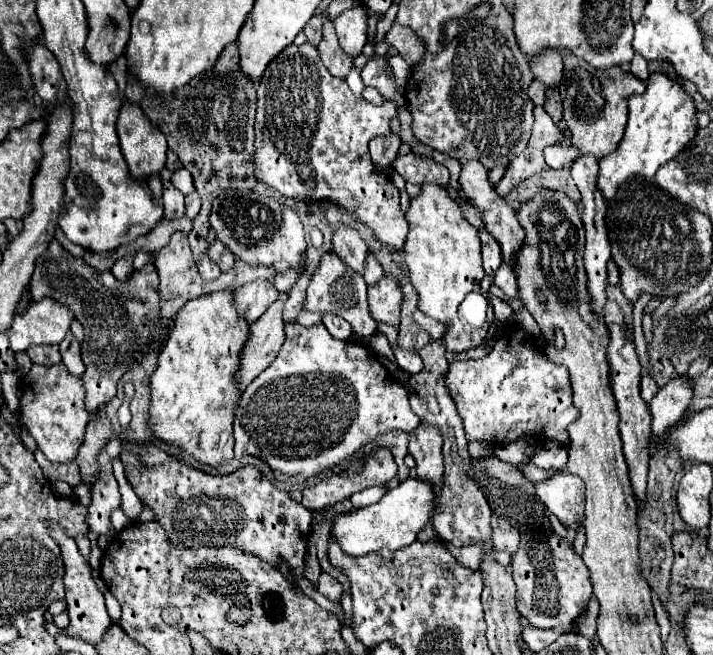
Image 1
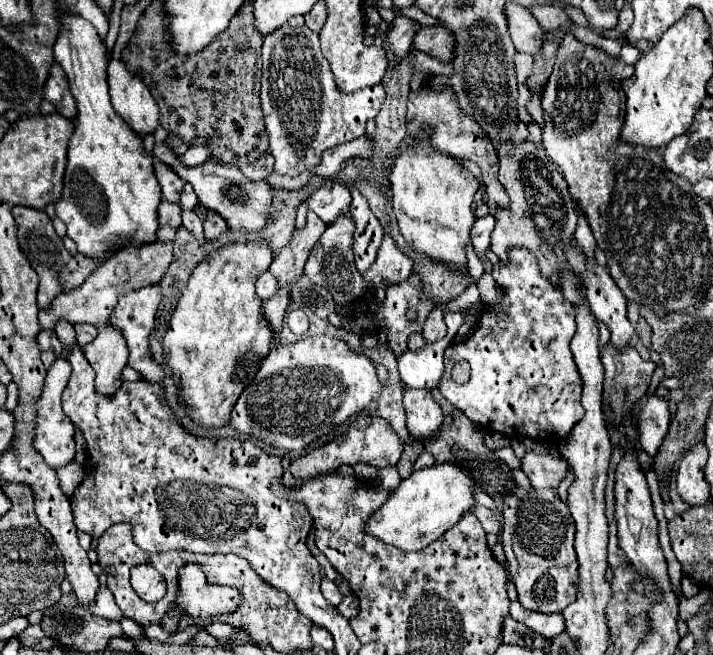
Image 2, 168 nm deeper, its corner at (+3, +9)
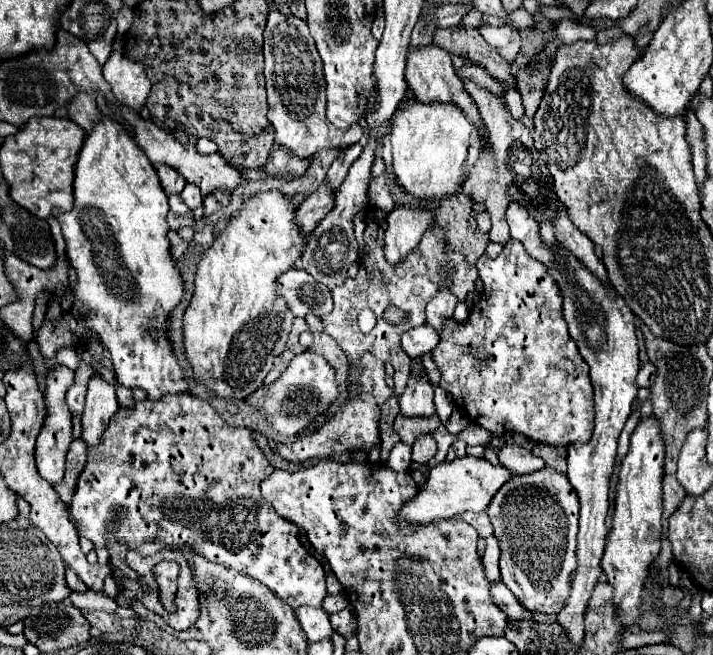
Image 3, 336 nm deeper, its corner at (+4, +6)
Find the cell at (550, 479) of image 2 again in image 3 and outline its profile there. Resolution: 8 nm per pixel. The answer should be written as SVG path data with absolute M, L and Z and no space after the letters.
M504 445L498 453L500 463L510 469L514 475L526 475L526 473L534 473L538 469L544 469L544 461L540 457L536 457L532 451L526 451L518 445Z

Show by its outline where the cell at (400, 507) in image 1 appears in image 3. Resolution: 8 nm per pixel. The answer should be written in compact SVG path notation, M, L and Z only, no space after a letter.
M462 457L450 463L440 463L430 469L422 487L414 499L406 501L398 513L400 519L408 521L410 525L426 525L436 519L452 519L462 515L464 511L480 513L488 507L496 491L512 477L512 473L504 465L492 465L486 459L478 457Z

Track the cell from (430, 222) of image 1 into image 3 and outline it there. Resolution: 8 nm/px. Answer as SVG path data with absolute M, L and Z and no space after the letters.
M402 101L402 109L394 113L392 161L396 181L416 201L442 201L456 197L466 181L464 161L468 157L472 125L452 103L420 103Z

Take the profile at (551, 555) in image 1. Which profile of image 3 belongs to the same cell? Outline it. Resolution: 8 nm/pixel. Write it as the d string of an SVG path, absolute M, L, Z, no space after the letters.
M550 467L528 475L514 475L486 509L502 549L502 583L528 611L558 615L570 595L570 581L576 569L578 509L578 497L568 477Z

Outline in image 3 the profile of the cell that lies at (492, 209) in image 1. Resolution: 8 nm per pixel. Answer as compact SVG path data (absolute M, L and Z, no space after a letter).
M428 45L426 49L416 49L412 53L408 53L408 63L406 63L406 81L408 87L414 91L414 97L422 103L430 103L430 101L442 101L442 103L454 103L458 105L458 109L462 109L464 117L476 127L478 131L478 139L482 139L482 125L478 125L478 109L474 109L474 101L470 101L470 97L466 97L466 89L464 83L456 77L450 55L436 47L436 45Z

